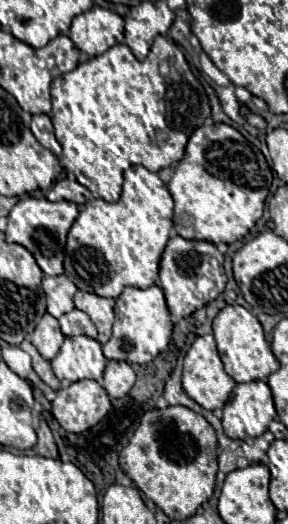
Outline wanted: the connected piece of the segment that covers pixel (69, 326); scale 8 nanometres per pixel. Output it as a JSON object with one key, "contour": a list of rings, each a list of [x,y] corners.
{"contour":[[[71,310],[67,314],[63,314],[59,318],[59,324],[61,324],[61,332],[65,336],[79,336],[79,334],[85,334],[85,336],[91,336],[95,338],[97,336],[97,328],[95,324],[91,322],[91,318],[81,312],[81,310]]]}

